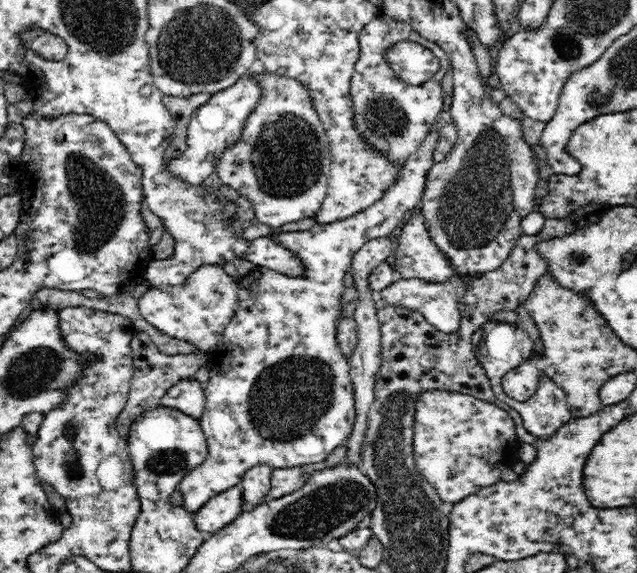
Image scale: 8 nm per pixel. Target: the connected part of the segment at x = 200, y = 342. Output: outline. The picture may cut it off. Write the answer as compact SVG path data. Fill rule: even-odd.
M217 263L201 266L179 286L151 287L138 300L140 315L151 326L171 338L185 340L197 349L209 353L223 339L223 331L238 306L238 281Z

